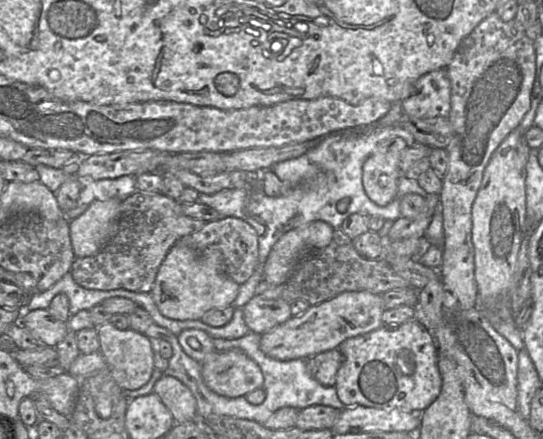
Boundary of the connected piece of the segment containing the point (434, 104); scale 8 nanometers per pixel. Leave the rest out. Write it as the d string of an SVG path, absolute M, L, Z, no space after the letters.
M441 68L421 76L401 106L403 115L410 118L448 118L451 109L451 82L447 70Z

